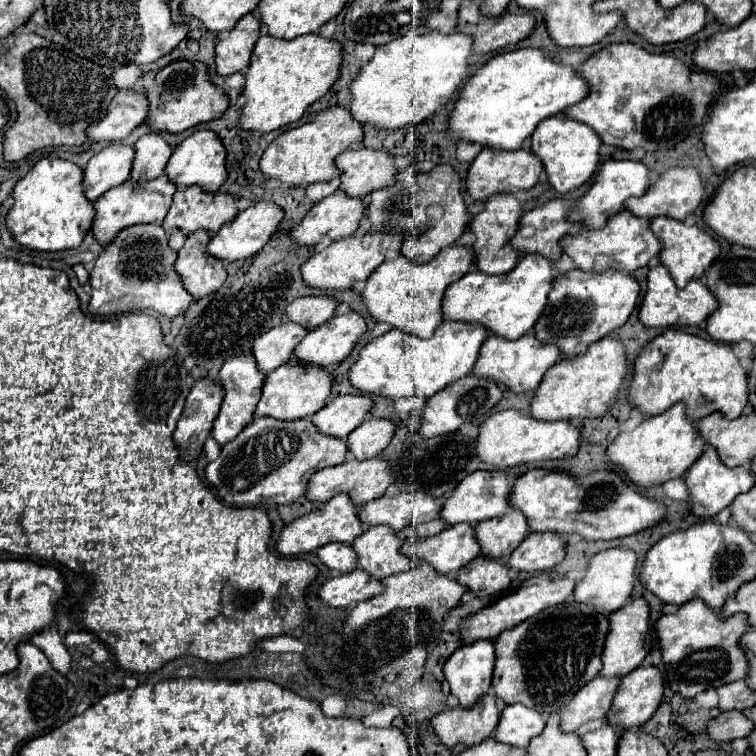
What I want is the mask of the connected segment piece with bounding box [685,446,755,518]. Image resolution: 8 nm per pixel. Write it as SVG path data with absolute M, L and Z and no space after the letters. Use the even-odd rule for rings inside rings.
M705 446L703 454L699 456L699 460L689 468L689 472L685 474L687 480L687 488L691 494L691 510L695 516L701 518L713 518L717 516L723 508L727 508L739 494L751 490L755 486L755 476L751 474L751 466L743 464L737 468L727 468L717 450L713 446Z

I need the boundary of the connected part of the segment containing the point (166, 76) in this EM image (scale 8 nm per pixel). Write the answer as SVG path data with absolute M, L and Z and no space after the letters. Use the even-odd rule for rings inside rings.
M175 60L163 70L155 72L151 76L145 74L135 82L135 90L145 90L147 98L151 102L149 110L149 126L153 130L167 130L167 132L183 132L187 128L193 128L201 122L209 122L215 118L221 118L229 108L227 94L211 82L209 68L203 62L189 62L189 60Z

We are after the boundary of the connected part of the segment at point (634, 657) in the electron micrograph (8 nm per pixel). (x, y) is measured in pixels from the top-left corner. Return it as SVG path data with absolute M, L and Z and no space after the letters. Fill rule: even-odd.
M633 598L623 608L611 614L611 630L607 634L607 644L603 650L603 670L601 676L625 676L633 672L649 654L647 636L649 636L649 604L643 598Z

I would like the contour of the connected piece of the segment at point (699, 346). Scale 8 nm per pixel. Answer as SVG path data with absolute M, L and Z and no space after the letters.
M669 328L649 342L635 360L629 400L649 416L665 412L675 402L685 402L687 418L693 422L711 412L723 412L729 420L735 420L747 406L747 370L731 346L699 338L681 328Z

